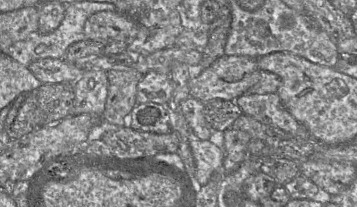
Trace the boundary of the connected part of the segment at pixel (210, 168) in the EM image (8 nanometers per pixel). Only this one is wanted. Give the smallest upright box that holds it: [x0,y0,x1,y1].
[190,130,223,185]

